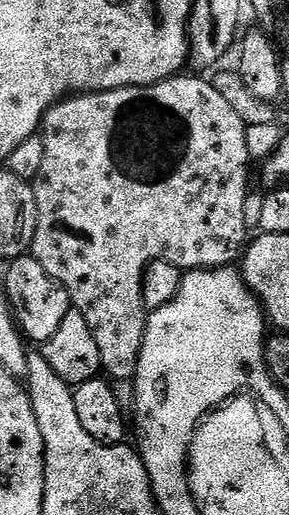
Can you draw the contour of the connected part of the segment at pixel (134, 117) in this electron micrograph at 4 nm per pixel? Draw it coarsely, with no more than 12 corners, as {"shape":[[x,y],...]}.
{"shape":[[207,78],[43,117],[30,255],[112,381],[164,260],[249,240],[242,114]]}

